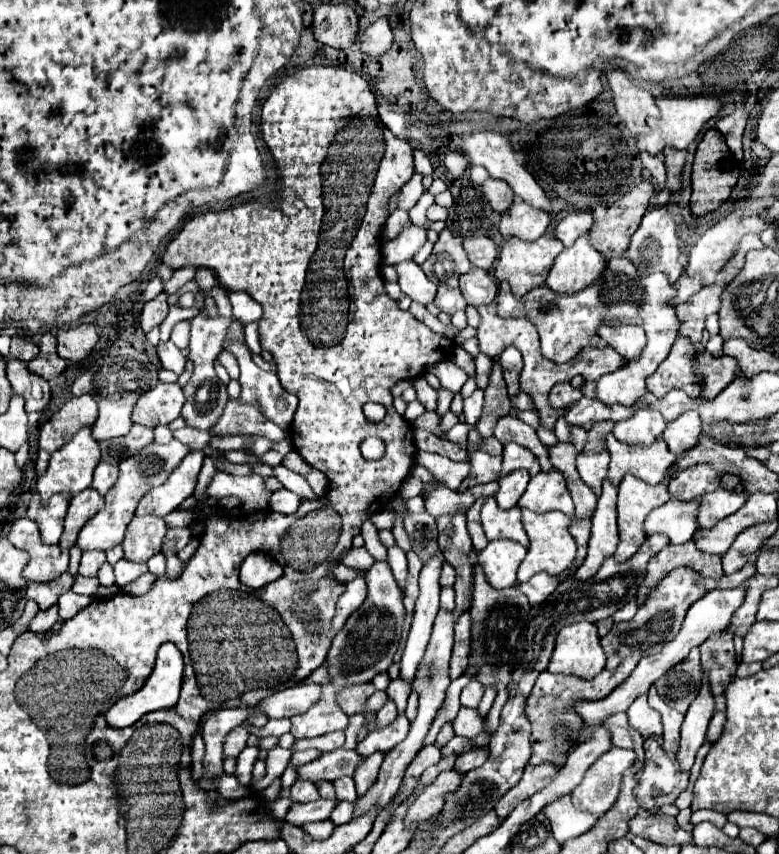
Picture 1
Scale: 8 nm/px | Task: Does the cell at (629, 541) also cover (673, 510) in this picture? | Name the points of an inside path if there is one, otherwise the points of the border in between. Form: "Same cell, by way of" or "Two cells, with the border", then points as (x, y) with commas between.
Two cells, with the border (647, 536), (645, 530), (646, 517), (654, 509), (661, 507), (662, 505), (664, 505), (664, 503), (667, 503), (672, 498)

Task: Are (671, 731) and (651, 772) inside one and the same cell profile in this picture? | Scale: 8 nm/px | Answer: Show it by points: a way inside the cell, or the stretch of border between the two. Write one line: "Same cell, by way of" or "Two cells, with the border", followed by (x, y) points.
Two cells, with the border (661, 737), (663, 739), (664, 751), (668, 752), (669, 754), (676, 755)

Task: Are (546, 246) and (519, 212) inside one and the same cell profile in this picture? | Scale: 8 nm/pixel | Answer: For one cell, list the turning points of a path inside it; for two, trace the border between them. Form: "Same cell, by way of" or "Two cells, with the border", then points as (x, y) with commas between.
Two cells, with the border (505, 240), (508, 240), (510, 237), (518, 237), (518, 239), (523, 239), (524, 241), (535, 241), (536, 239), (542, 237), (542, 235), (545, 235)

